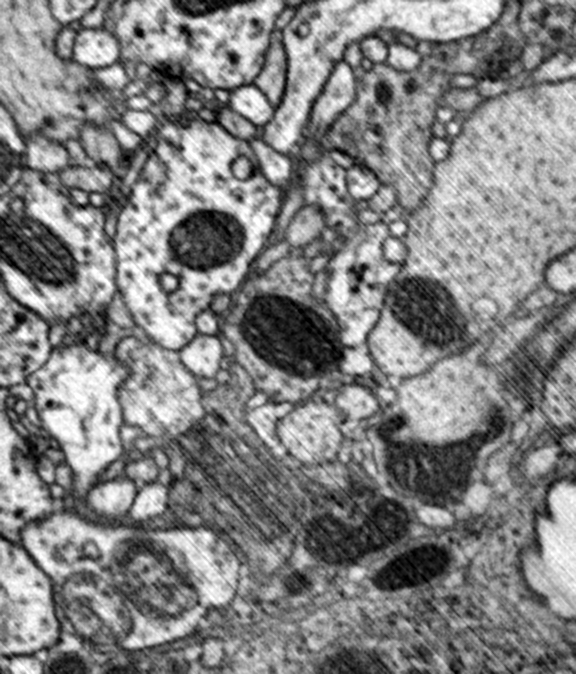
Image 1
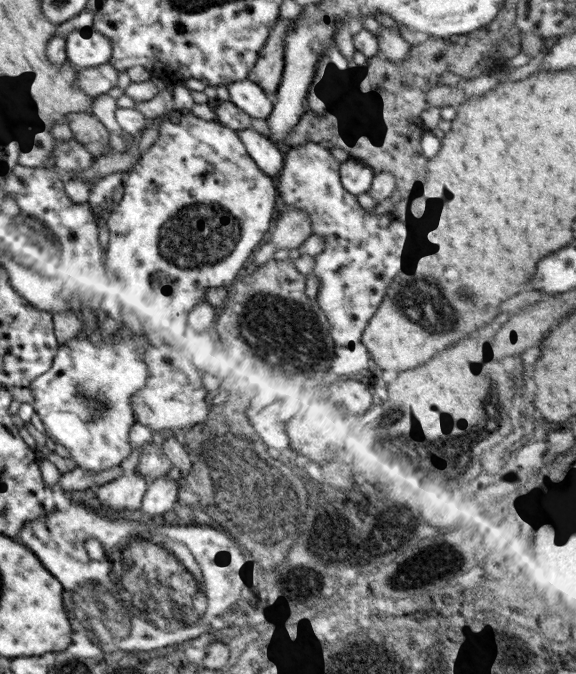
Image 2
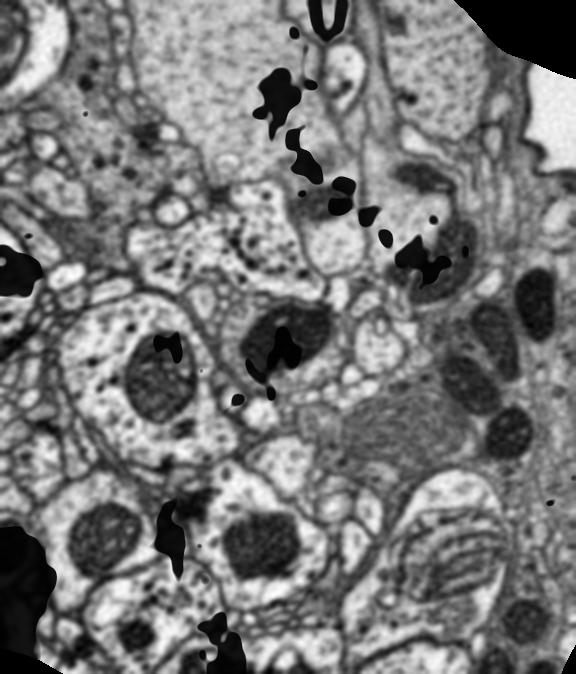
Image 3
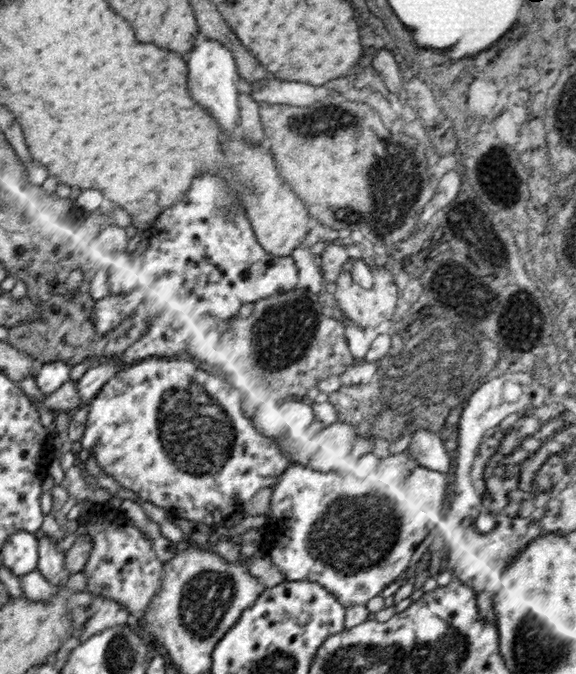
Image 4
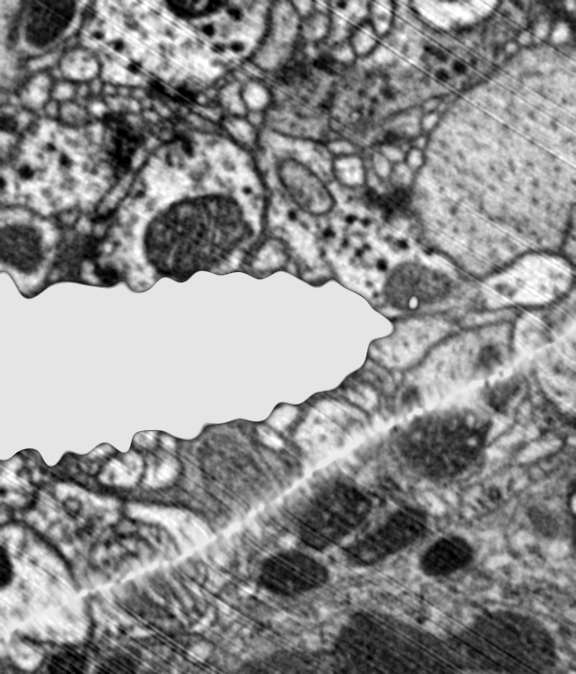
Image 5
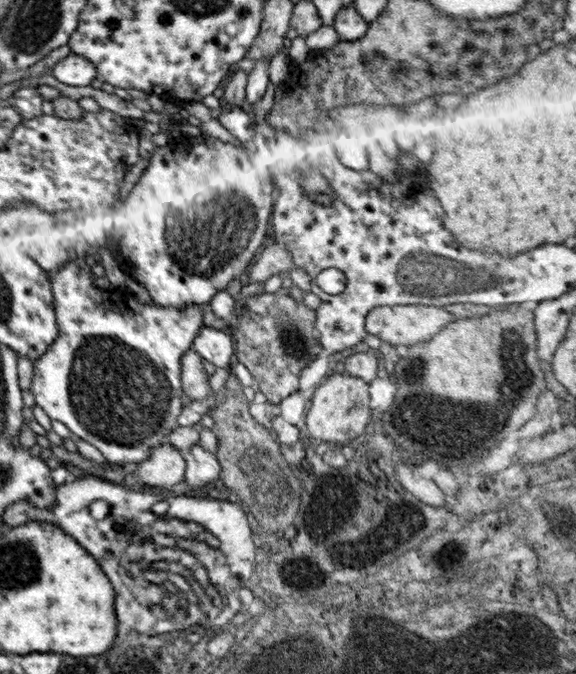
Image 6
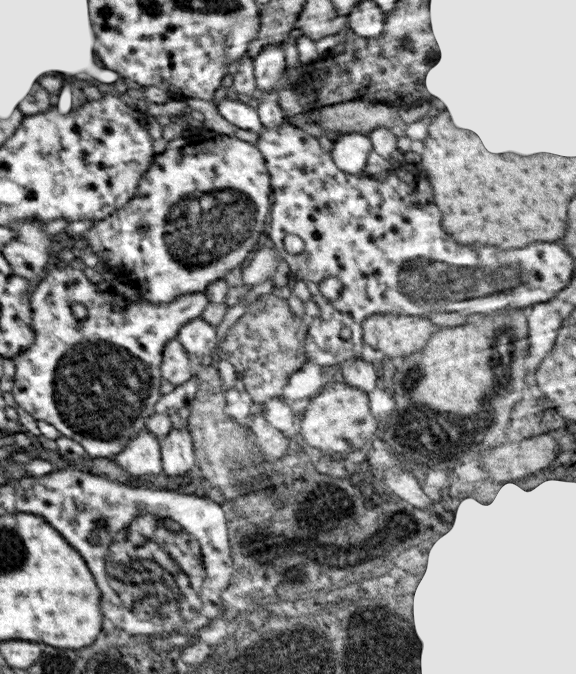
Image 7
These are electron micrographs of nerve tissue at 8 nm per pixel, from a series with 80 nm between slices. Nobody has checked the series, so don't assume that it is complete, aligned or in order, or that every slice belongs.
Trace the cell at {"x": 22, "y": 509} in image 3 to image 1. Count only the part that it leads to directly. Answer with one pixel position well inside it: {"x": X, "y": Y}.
{"x": 45, "y": 156}

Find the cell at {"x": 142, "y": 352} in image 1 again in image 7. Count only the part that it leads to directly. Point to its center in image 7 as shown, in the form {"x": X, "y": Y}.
{"x": 176, "y": 369}

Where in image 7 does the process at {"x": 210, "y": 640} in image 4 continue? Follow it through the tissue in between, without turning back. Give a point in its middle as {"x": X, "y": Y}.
{"x": 29, "y": 256}

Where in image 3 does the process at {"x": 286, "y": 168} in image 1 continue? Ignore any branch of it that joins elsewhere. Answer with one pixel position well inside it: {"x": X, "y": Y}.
{"x": 118, "y": 286}

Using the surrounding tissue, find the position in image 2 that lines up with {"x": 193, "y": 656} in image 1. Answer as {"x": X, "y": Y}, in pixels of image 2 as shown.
{"x": 198, "y": 659}

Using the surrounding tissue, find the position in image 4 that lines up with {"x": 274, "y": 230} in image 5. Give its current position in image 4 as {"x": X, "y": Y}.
{"x": 186, "y": 349}

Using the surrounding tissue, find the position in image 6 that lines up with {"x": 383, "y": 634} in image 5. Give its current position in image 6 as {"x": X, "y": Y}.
{"x": 381, "y": 642}

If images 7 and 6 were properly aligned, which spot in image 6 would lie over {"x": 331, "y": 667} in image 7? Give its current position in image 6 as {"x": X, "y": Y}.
{"x": 337, "y": 671}

